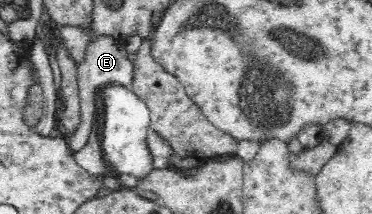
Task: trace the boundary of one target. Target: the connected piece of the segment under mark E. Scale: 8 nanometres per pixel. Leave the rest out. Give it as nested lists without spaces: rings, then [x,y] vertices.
[[[95,36],[85,50],[85,60],[78,63],[76,68],[79,81],[79,95],[80,95],[80,123],[74,130],[74,133],[68,135],[66,141],[71,150],[76,153],[81,150],[89,140],[91,130],[93,129],[93,116],[97,108],[95,107],[95,96],[105,86],[112,84],[125,85],[128,88],[133,84],[134,62],[127,59],[128,52],[119,41],[111,36]]]

